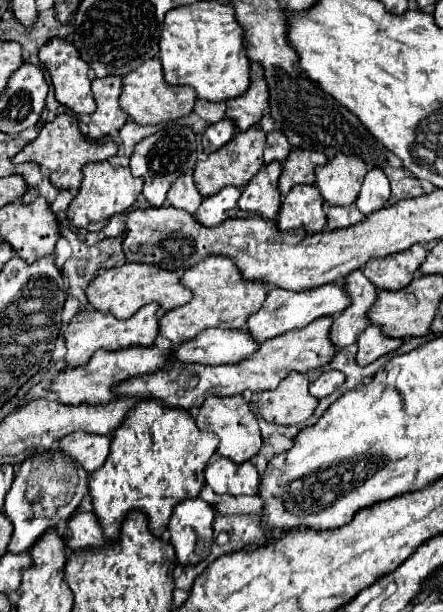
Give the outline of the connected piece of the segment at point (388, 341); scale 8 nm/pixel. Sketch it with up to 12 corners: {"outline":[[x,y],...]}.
{"outline":[[369,326],[355,340],[359,366],[397,350],[403,340]]}

